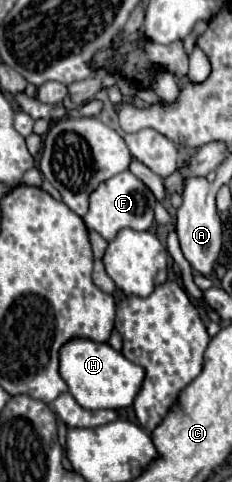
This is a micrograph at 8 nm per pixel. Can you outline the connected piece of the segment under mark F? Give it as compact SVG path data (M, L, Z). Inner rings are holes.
M121 171L111 179L103 181L91 195L89 195L89 213L83 217L87 229L97 231L107 241L113 241L115 235L129 227L135 231L147 231L153 225L153 209L155 209L155 195L145 187L141 179L137 179L131 171Z

